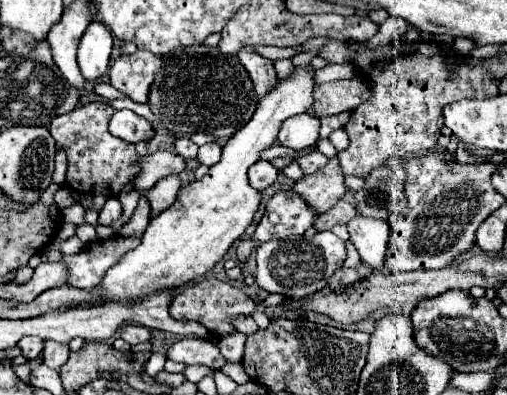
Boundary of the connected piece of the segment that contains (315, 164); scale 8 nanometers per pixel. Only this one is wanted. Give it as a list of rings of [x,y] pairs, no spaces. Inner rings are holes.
[[[313,151],[313,153],[305,155],[305,157],[299,157],[297,163],[299,163],[301,171],[303,171],[305,175],[309,175],[309,173],[315,173],[317,169],[321,169],[321,167],[327,163],[327,157],[325,157],[323,153],[319,153],[319,151]]]

